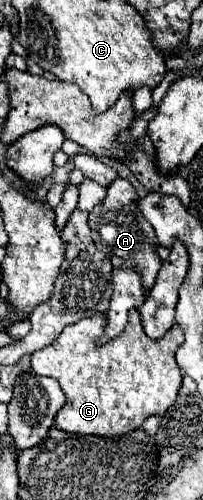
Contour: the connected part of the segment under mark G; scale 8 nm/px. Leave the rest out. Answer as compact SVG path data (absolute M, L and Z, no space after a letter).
M130 311L128 329L106 345L96 345L106 325L106 315L82 319L62 331L54 345L32 353L32 373L52 377L66 393L66 405L54 417L56 429L76 435L120 437L138 429L150 415L162 415L176 401L182 385L180 367L174 361L176 349L184 343L182 331L174 325L162 339L144 335L140 313Z

